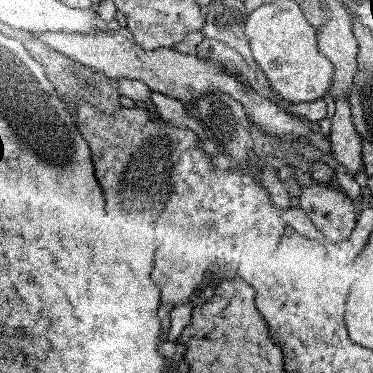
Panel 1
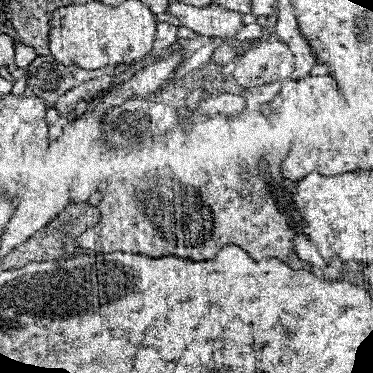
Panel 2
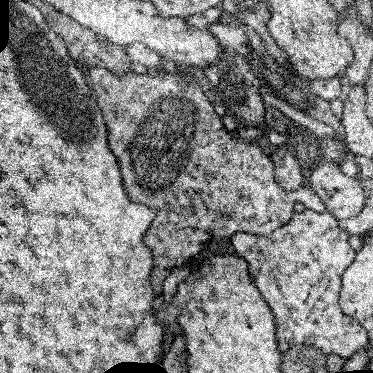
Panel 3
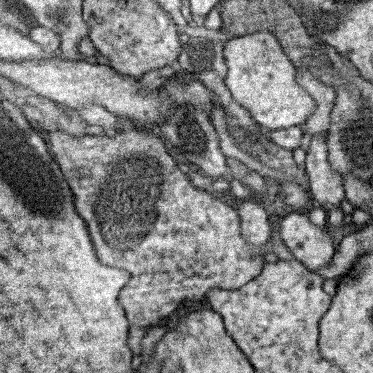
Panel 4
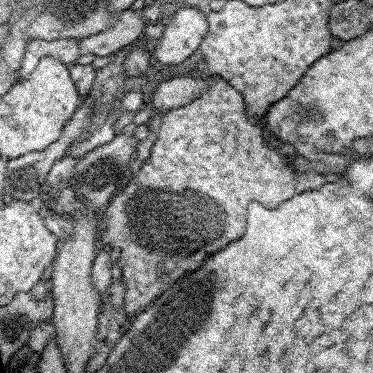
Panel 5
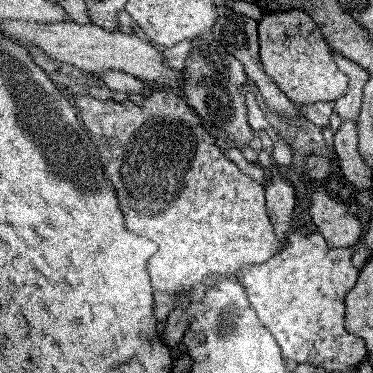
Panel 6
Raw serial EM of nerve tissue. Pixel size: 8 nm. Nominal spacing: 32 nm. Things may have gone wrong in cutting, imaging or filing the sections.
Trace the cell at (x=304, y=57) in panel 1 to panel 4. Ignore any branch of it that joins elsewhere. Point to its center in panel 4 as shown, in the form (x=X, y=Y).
(x=262, y=77)

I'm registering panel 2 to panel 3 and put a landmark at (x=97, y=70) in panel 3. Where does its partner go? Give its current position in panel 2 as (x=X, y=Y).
(x=79, y=241)

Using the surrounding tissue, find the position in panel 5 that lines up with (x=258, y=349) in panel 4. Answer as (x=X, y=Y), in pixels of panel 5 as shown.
(x=296, y=61)

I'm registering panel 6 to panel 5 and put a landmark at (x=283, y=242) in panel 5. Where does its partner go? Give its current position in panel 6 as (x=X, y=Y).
(x=109, y=266)

